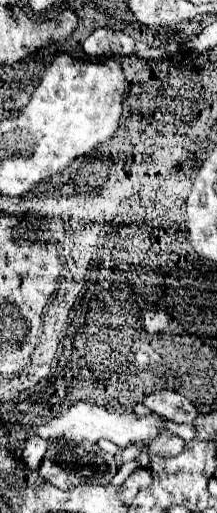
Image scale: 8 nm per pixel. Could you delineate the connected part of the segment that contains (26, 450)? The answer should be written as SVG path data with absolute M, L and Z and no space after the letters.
M29 437L21 451L21 461L25 463L25 467L31 471L37 469L47 447L49 447L49 441L43 441L41 437Z

